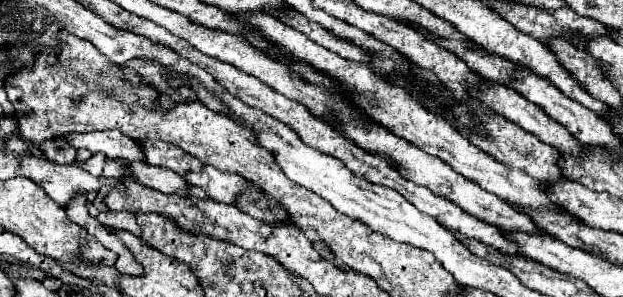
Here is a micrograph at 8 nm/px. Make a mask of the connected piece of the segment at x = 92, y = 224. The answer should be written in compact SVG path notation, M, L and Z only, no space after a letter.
M77 195L71 205L67 205L67 215L73 223L81 225L87 229L87 233L105 233L107 229L89 213L89 207L87 207L87 199Z

